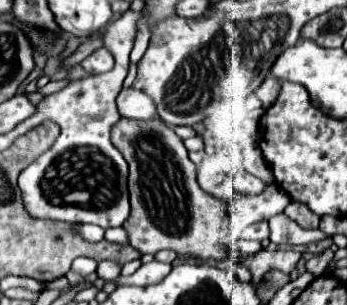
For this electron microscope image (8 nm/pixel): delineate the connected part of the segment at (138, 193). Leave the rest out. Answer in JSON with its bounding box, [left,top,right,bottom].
[112,117,238,259]

